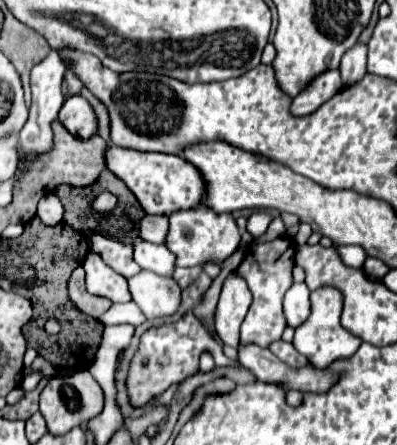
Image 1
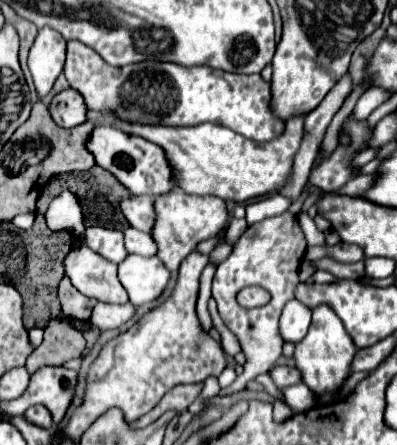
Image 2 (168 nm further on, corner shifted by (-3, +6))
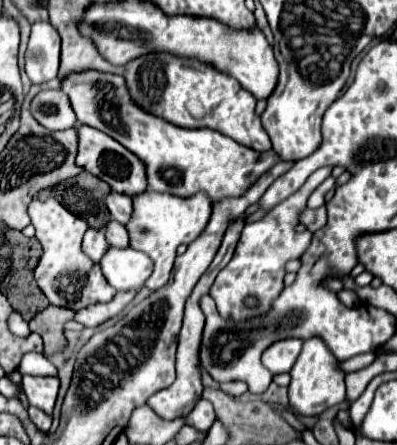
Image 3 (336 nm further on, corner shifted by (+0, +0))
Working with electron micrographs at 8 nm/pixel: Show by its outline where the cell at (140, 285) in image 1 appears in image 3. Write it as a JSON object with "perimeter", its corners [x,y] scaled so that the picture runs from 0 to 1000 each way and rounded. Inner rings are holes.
{"perimeter":[[[280,553],[275,571],[264,571],[254,584],[254,602],[270,634],[290,652],[350,656],[385,611],[385,589],[360,566],[345,566],[335,557],[305,562]]]}

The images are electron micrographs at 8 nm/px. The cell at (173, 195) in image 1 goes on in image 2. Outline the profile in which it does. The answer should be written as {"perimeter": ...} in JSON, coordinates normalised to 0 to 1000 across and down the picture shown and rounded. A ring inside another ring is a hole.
{"perimeter":[[[242,283],[222,310],[222,337],[232,342],[242,369],[292,396],[297,409],[327,427],[327,436],[403,440],[438,422],[433,382],[413,360],[413,337],[373,315],[317,301],[287,283]]]}

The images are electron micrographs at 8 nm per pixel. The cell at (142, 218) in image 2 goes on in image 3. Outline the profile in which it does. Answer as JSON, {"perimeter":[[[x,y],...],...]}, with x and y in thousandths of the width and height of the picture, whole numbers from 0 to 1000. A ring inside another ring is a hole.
{"perimeter":[[[280,431],[275,445],[264,449],[264,458],[270,458],[285,494],[295,494],[305,503],[320,503],[330,494],[330,481],[335,481],[335,445],[325,445],[315,436]]]}

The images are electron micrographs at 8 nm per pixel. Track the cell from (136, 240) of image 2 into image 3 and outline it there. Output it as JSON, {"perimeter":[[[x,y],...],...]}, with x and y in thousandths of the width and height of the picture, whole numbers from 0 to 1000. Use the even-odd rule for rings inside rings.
{"perimeter":[[[280,499],[275,512],[264,512],[264,530],[270,530],[270,544],[280,553],[295,553],[295,557],[325,553],[325,521],[300,499]]]}

